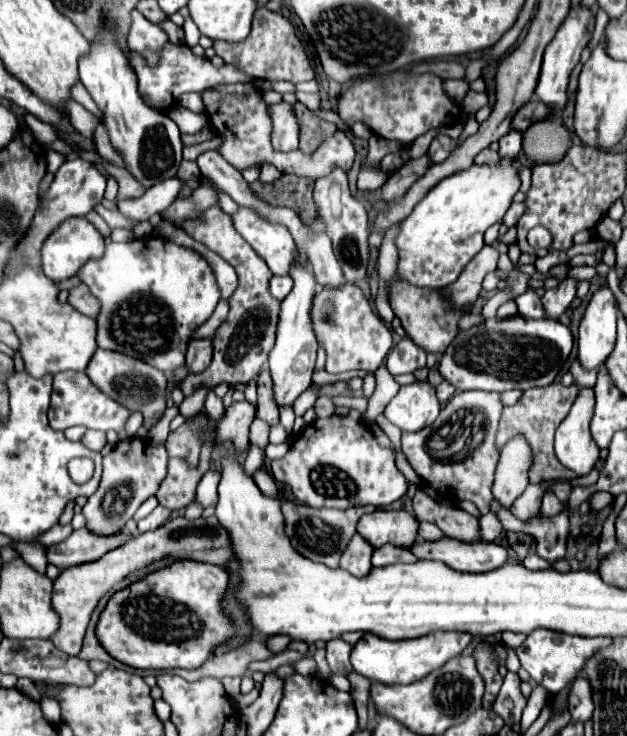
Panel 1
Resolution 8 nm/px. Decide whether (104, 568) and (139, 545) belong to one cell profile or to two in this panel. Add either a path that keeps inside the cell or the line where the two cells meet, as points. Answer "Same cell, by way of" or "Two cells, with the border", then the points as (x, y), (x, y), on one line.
Same cell, by way of (121, 557)

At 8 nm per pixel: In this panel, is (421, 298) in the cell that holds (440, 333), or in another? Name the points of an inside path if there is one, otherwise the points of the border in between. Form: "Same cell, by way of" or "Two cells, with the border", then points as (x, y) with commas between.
Same cell, by way of (428, 316)

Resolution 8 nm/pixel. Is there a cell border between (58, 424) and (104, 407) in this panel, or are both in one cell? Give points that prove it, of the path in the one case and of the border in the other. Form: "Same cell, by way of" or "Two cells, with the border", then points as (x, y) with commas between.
Same cell, by way of (65, 421), (80, 402)

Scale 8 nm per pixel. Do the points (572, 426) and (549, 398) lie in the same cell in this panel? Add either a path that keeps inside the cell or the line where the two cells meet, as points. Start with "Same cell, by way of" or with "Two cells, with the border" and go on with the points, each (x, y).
Two cells, with the border (576, 476), (571, 470), (560, 464), (560, 461), (556, 458), (553, 445), (556, 430), (561, 421), (570, 413), (572, 404), (576, 401), (579, 391)

